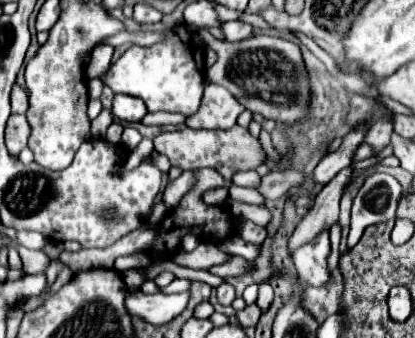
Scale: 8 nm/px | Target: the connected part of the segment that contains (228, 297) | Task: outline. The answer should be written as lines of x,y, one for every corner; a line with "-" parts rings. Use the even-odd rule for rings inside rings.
222,282
222,284
216,288
216,294
218,294
220,304
224,304
224,306
230,306
230,304
234,302
234,298
236,298
234,286
232,286
232,284
228,284
228,282

